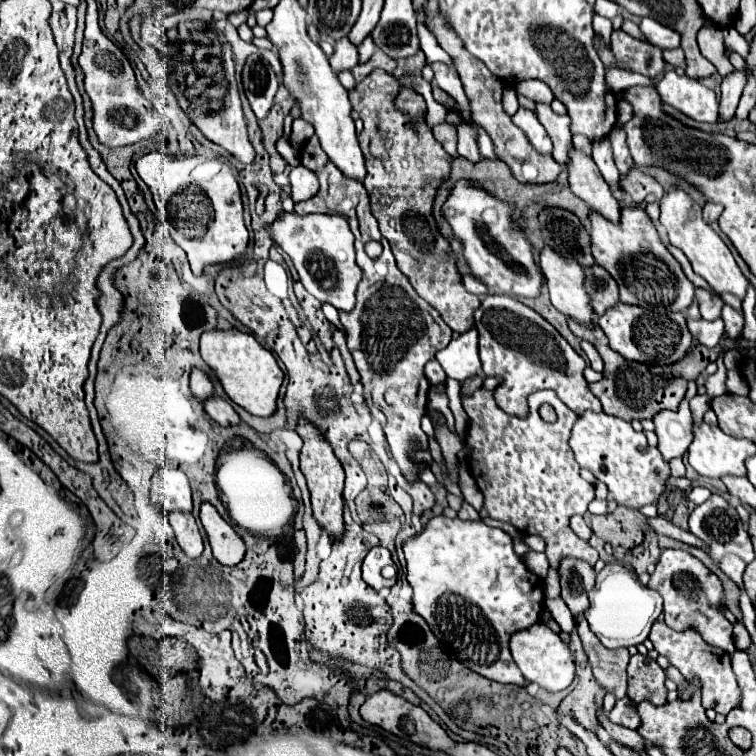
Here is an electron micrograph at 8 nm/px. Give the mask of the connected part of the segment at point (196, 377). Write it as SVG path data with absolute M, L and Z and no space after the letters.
M194 368L192 374L190 374L190 390L192 390L194 398L200 400L200 402L204 402L204 398L210 398L210 396L214 394L212 382L210 382L208 376L206 376L202 370L198 370L198 368Z

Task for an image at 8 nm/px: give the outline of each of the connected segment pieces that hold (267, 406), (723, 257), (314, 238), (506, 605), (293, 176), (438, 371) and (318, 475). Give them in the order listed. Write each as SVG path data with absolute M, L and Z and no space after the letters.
M236 328L204 332L200 340L200 352L204 362L218 376L224 392L232 398L232 402L256 416L270 416L276 410L276 398L284 374L276 364L272 352L264 348L252 334L240 332Z
M674 190L674 192L668 192L660 200L660 224L666 228L670 242L686 254L694 272L698 276L702 276L716 294L730 292L730 294L738 296L740 300L744 300L746 290L750 288L750 280L738 268L738 264L736 264L730 248L724 244L724 240L702 220L702 208L686 192Z
M280 212L274 222L266 226L272 240L282 246L282 250L294 262L300 282L304 288L318 298L320 302L330 302L338 310L352 310L354 308L354 294L356 286L362 280L362 270L356 264L356 248L354 248L354 234L346 218L342 216L328 216L328 214L306 214L300 216L296 212Z
M434 516L422 534L416 534L404 542L404 556L408 564L406 578L414 590L414 612L428 622L442 650L450 658L456 658L484 678L502 684L526 686L526 680L510 656L508 640L514 632L530 628L538 622L544 604L544 582L524 566L522 558L514 554L512 546L514 542L510 534L500 528L486 526L482 520L462 522L460 518L448 520L444 516Z
M296 166L290 172L290 186L292 186L292 200L300 202L312 198L318 192L318 178L306 166Z
M430 360L428 364L426 364L426 378L430 380L430 384L438 384L438 382L444 382L446 380L446 374L444 374L444 370L442 370L442 366L438 364L438 360Z
M306 420L300 422L296 430L298 430L300 438L304 440L304 448L300 452L300 470L304 472L310 494L312 494L314 518L330 534L330 538L336 540L336 538L340 538L340 534L344 534L344 518L342 518L342 512L344 512L344 498L342 498L344 470L342 470L342 464L336 460L330 444Z

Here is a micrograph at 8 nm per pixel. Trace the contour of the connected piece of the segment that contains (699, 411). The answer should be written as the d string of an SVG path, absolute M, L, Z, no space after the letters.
M697 394L690 400L689 405L694 422L702 421L705 412L711 408L710 402L711 398L707 394Z

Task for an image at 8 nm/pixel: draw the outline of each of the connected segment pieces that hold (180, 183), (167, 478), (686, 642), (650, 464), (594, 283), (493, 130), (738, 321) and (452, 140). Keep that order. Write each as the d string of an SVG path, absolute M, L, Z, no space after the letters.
M152 152L142 156L136 162L136 170L140 178L146 180L148 188L154 194L156 206L166 222L170 222L176 232L172 234L174 242L188 254L190 268L194 276L200 276L206 266L210 264L228 264L236 258L240 258L248 248L248 230L244 226L244 210L242 210L242 196L240 186L230 170L228 162L220 160L206 160L206 158L176 158L172 154L164 152Z
M162 468L158 474L160 488L160 506L164 512L192 512L190 486L184 472L176 468Z
M662 620L654 622L652 632L650 632L648 638L652 640L658 654L666 656L670 660L670 664L676 666L682 672L682 676L690 682L690 688L680 698L684 698L684 700L690 698L690 694L694 690L692 688L692 678L698 676L702 680L702 704L704 704L704 708L712 708L720 714L728 714L738 704L740 690L738 690L736 678L734 678L734 672L732 672L732 666L730 666L730 656L724 650L706 644L694 628L676 632L676 630L668 628Z
M586 412L578 416L572 428L570 446L576 454L578 464L582 468L588 468L600 482L608 486L608 492L618 502L618 506L634 510L640 510L648 504L658 506L670 480L670 464L662 458L658 448L648 444L644 432L636 432L622 418L604 412Z
M596 264L586 268L584 272L586 272L586 290L592 298L592 308L600 316L618 302L616 280L612 280L610 274Z
M434 16L434 18L426 18L426 26L434 32L434 36L438 38L438 44L452 56L458 76L464 84L466 96L470 100L472 106L472 120L476 124L480 124L492 138L494 146L496 146L496 154L500 160L504 160L510 168L512 174L520 180L520 182L530 182L530 184L540 184L540 182L552 182L558 178L562 166L558 162L554 162L554 158L550 154L536 154L536 150L532 150L532 146L528 146L528 138L524 138L524 132L510 120L510 116L502 110L502 82L500 78L488 74L488 68L474 58L472 54L468 54L462 46L462 42L458 40L458 36L448 28L448 24L444 22L442 16Z
M724 306L722 308L722 320L724 320L724 328L726 328L726 338L728 340L740 340L742 328L744 328L744 316L736 314L736 310L730 306Z
M444 122L432 128L434 137L446 152L452 157L459 156L457 152L457 130L454 126Z

